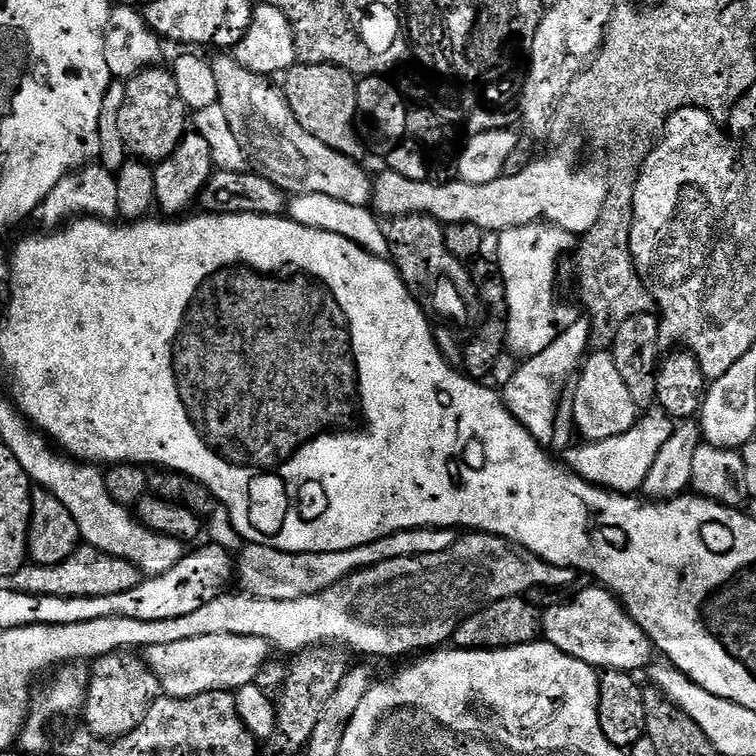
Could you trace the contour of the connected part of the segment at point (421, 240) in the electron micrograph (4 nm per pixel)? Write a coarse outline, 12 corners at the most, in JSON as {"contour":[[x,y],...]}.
{"contour":[[428,215],[395,217],[391,259],[427,313],[460,318],[480,299]]}

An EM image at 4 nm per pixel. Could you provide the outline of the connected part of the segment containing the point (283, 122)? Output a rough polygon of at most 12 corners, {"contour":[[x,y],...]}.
{"contour":[[235,55],[211,65],[218,103],[285,194],[371,205],[363,163],[302,130],[283,91]]}

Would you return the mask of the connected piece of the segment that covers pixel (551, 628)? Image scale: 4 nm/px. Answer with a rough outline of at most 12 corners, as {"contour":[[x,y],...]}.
{"contour":[[607,589],[542,616],[542,636],[597,670],[639,673],[654,645]]}

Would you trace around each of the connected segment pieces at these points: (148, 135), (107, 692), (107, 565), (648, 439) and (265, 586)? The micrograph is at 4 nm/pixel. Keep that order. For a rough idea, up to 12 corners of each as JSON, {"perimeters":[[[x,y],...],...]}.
{"perimeters":[[[164,66],[127,77],[122,142],[145,162],[174,154],[190,110]],[[139,655],[90,668],[86,726],[118,740],[161,695]],[[81,546],[54,566],[25,563],[15,591],[106,598],[134,590],[126,560]],[[644,414],[626,434],[562,457],[586,482],[636,494],[670,442],[671,416]],[[405,528],[341,552],[245,543],[234,576],[267,600],[313,596],[361,568],[442,554],[451,528]]]}

